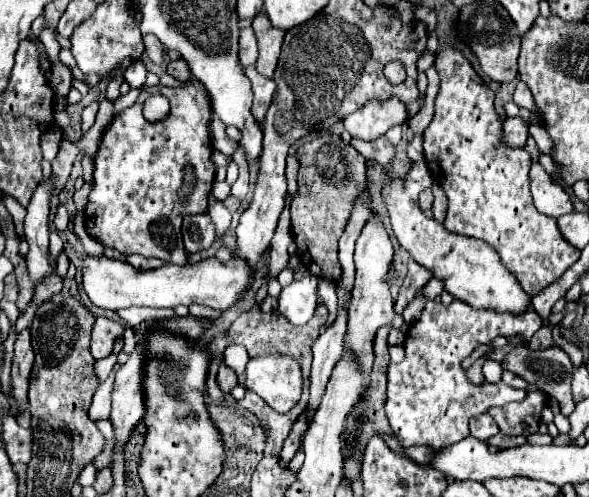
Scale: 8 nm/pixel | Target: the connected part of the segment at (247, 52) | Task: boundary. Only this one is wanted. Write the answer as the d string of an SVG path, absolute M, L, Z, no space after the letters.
M251 19L239 21L241 37L239 37L239 59L243 67L249 67L257 61L257 39L251 29Z

